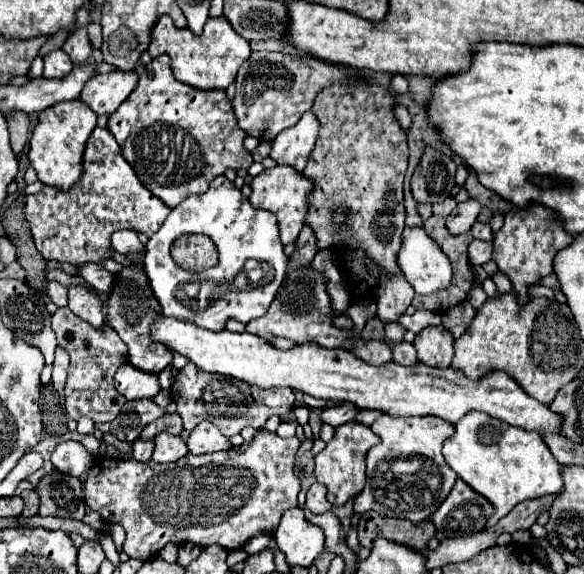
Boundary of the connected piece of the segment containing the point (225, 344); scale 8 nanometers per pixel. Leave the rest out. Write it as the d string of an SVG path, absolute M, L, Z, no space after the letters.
M164 315L154 321L150 335L156 343L164 343L170 351L186 355L202 371L228 375L260 389L292 387L330 403L352 403L360 409L378 409L396 417L436 415L450 423L456 423L470 411L482 411L526 431L562 433L562 417L558 417L558 413L554 413L548 405L532 399L508 373L500 371L490 371L480 381L470 381L454 367L438 369L428 367L422 361L416 361L410 367L394 361L376 367L344 349L324 349L316 343L302 343L284 351L250 335L248 331L230 333L224 329L214 333L194 323Z

